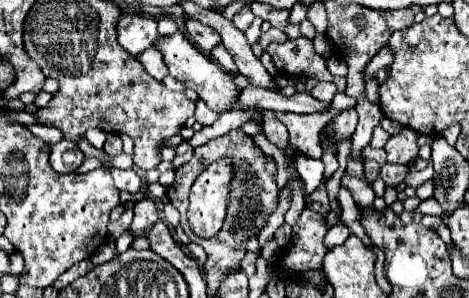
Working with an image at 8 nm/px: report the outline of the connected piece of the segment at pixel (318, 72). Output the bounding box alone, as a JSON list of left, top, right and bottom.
[265,37,341,81]

